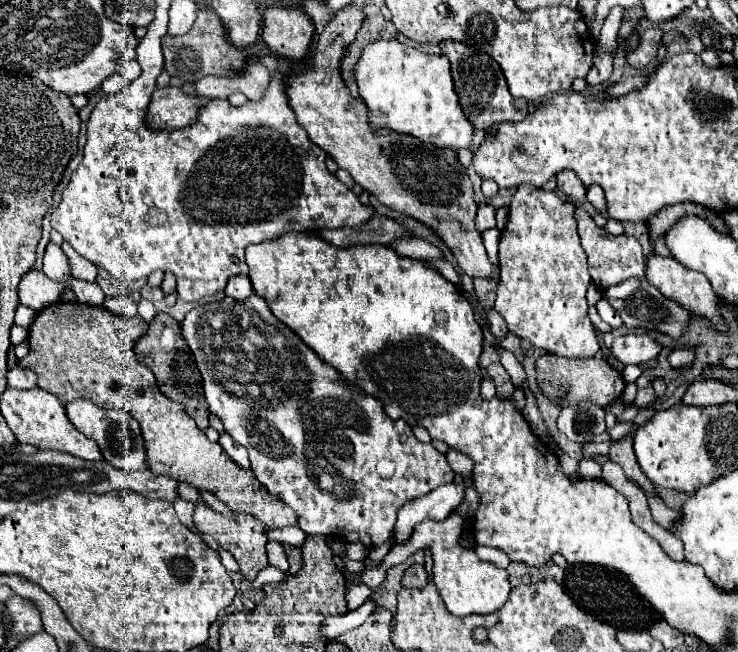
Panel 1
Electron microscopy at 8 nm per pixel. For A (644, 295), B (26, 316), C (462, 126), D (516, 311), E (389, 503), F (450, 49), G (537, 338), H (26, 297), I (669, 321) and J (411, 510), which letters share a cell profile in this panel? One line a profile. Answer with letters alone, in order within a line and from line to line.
A I
B
C
D G
E
F
H
J

